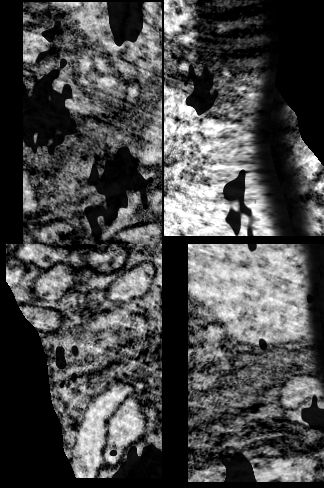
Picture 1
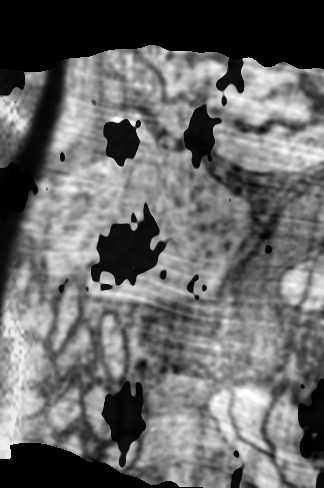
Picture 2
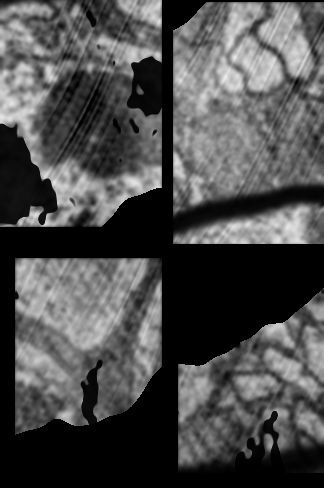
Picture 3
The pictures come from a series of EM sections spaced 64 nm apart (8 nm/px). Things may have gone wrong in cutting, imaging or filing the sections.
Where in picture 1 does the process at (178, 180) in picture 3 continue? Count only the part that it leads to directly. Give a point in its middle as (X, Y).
(135, 283)

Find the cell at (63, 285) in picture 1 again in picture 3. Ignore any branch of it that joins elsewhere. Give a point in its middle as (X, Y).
(322, 355)

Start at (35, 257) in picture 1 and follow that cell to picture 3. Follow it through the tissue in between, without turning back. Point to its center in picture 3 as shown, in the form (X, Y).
(288, 369)

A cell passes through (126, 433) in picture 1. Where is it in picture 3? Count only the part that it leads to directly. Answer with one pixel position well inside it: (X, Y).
(264, 70)

